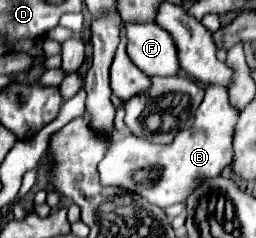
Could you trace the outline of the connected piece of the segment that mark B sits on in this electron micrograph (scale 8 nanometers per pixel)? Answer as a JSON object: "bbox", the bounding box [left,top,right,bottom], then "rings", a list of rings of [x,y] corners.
{"bbox":[98,85,238,209],"rings":[[[208,85],[204,101],[196,111],[196,121],[190,129],[178,131],[170,145],[148,143],[136,135],[114,139],[98,163],[100,183],[104,187],[122,187],[148,199],[148,203],[166,209],[174,203],[182,203],[188,193],[200,183],[198,179],[216,177],[234,155],[232,139],[238,121],[238,111],[230,105],[228,91],[218,85]]]}

